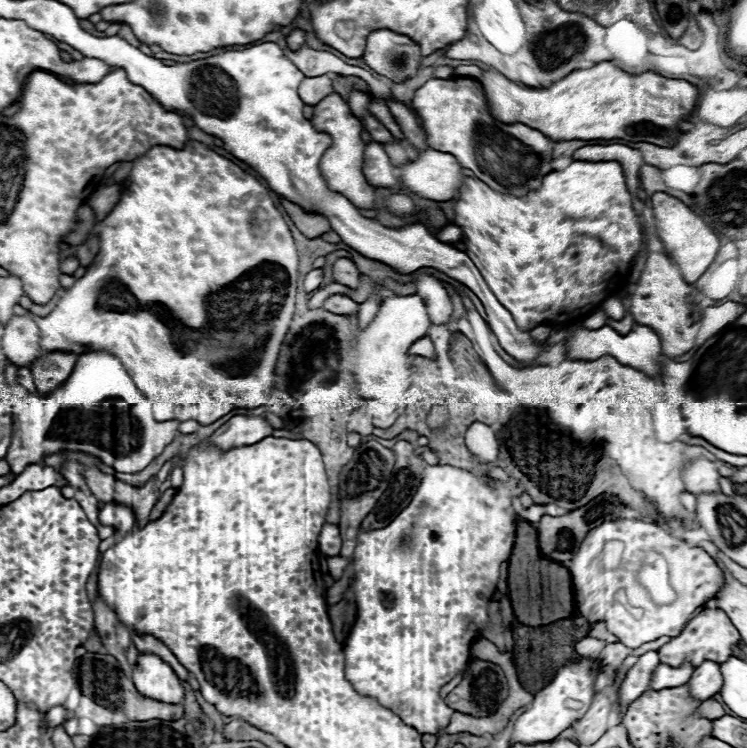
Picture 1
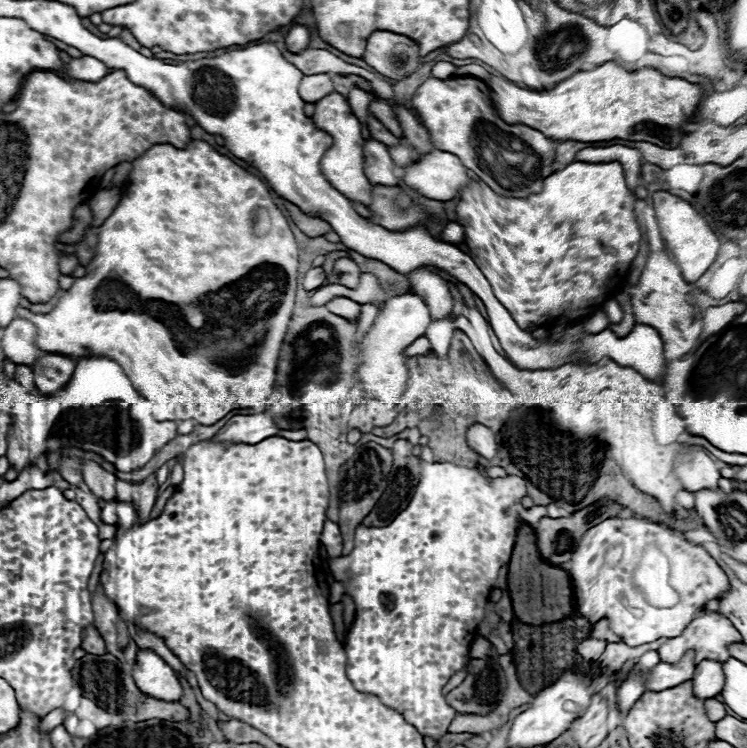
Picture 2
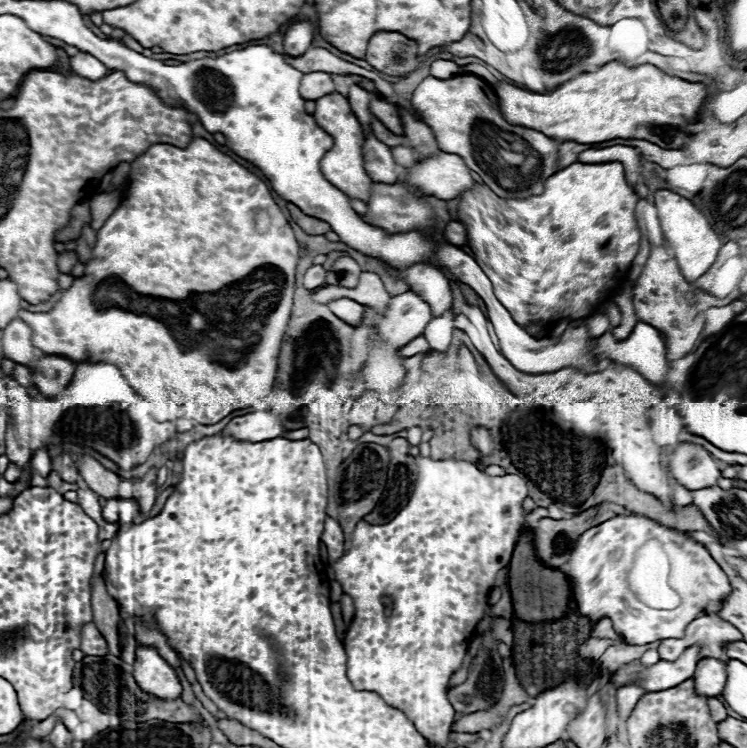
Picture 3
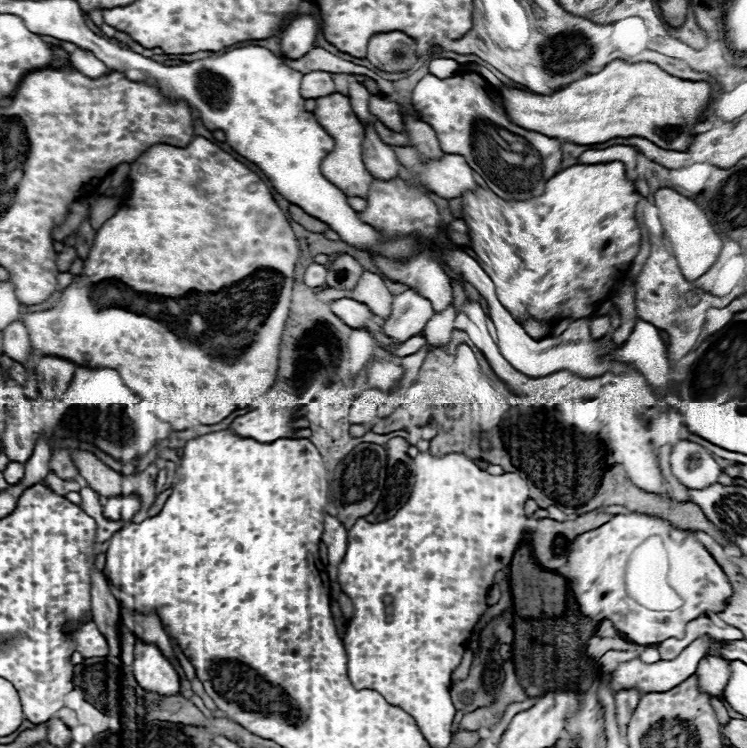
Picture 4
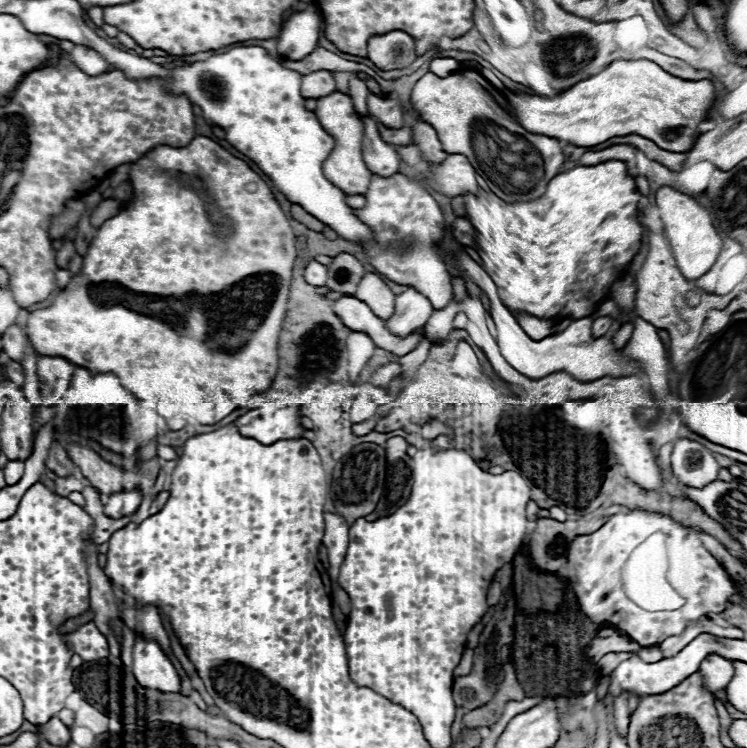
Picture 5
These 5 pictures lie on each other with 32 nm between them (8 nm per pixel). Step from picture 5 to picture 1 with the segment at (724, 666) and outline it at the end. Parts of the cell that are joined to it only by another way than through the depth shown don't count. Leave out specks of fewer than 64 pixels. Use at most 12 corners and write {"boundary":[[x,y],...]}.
{"boundary":[[704,660],[690,678],[690,694],[708,700],[722,690],[720,664]]}

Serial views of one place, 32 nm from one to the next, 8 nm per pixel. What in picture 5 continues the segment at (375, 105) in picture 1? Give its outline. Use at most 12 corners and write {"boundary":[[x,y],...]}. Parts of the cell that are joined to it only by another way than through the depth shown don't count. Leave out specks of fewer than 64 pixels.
{"boundary":[[368,96],[368,112],[390,128],[402,128],[402,106],[386,96]]}

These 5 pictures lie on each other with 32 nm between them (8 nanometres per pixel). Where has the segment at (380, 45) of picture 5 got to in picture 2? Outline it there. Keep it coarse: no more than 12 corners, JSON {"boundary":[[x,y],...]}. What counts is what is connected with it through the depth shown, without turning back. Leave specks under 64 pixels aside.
{"boundary":[[378,30],[364,60],[402,80],[420,66],[418,44]]}

